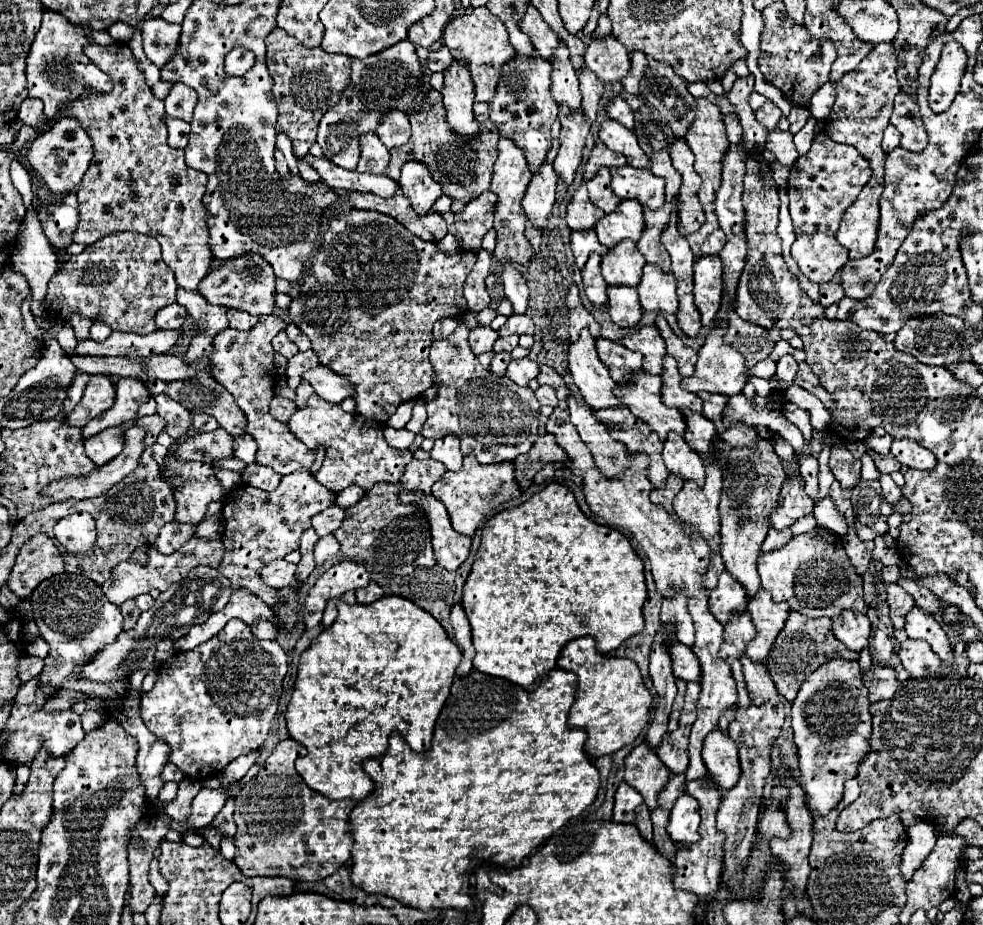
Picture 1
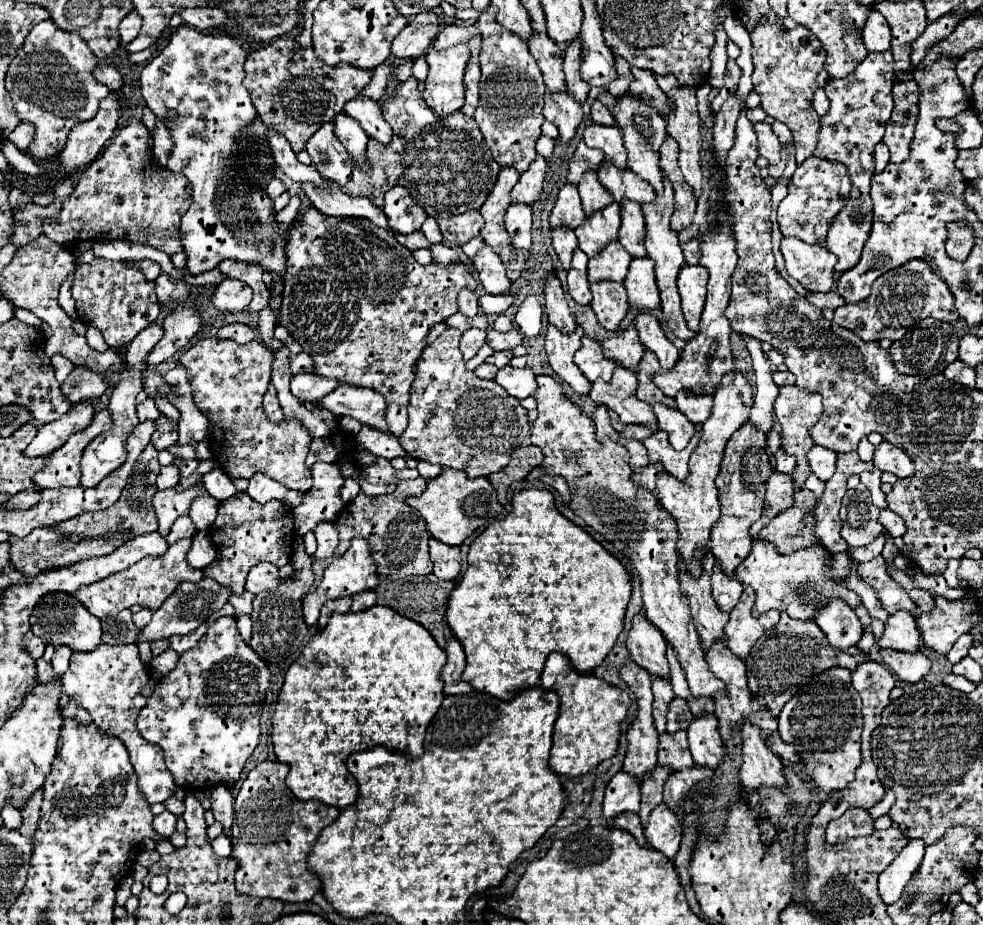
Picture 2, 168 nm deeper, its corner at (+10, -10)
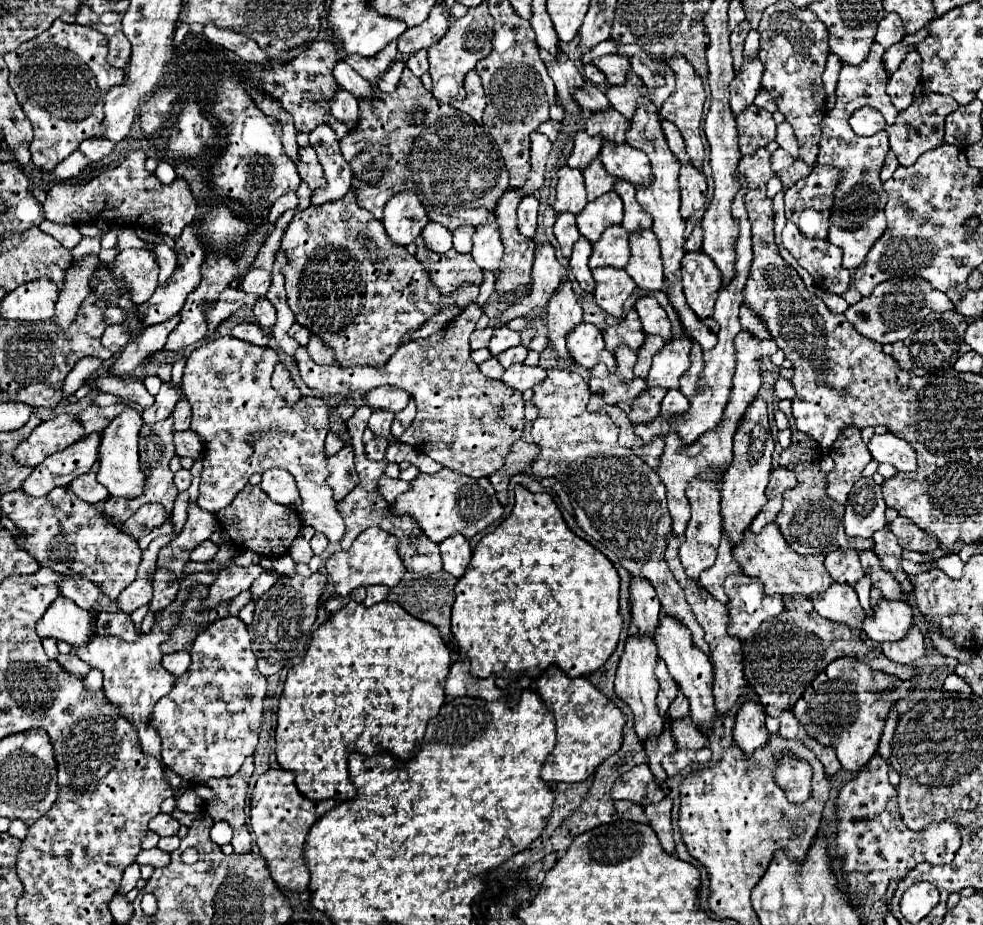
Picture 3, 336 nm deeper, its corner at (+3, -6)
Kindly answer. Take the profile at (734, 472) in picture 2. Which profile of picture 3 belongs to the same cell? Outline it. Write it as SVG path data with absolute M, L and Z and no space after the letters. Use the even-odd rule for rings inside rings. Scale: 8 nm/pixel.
M755 397L733 437L733 463L727 467L721 485L723 535L733 545L739 543L739 539L743 539L743 533L747 531L751 521L767 503L765 491L771 473L771 455L773 455L773 435L767 421L767 405L761 397Z

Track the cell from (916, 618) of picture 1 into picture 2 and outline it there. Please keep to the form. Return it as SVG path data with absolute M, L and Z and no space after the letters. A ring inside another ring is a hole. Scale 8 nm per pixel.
M896 611L884 623L884 635L878 639L878 645L884 649L896 651L918 651L920 649L920 631L916 619L908 611Z

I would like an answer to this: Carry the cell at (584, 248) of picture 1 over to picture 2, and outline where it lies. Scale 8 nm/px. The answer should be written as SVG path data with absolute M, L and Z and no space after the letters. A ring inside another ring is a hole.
M556 227L552 229L552 245L558 253L558 259L562 263L562 267L568 271L570 261L572 261L572 253L578 247L578 239L574 235L574 231L570 227Z

